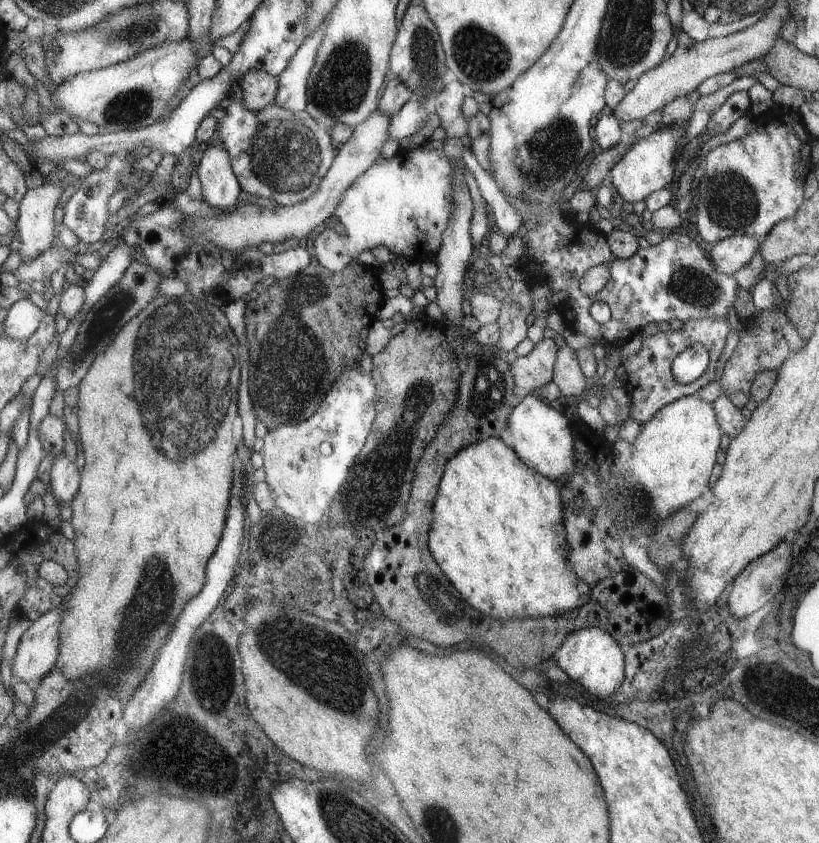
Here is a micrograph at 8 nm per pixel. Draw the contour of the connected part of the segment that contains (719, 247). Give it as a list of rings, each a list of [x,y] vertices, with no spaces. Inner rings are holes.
[[[747,234],[728,236],[711,247],[710,260],[717,272],[730,276],[749,264],[753,254],[759,250],[759,243],[760,241]]]

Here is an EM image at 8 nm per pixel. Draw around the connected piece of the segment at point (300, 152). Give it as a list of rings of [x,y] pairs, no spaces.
[[[243,99],[226,101],[218,115],[216,132],[219,142],[229,154],[231,170],[239,183],[240,190],[251,196],[269,198],[283,206],[295,206],[307,200],[309,196],[313,196],[328,172],[329,162],[334,160],[328,132],[321,128],[307,111],[294,113],[272,102],[261,110],[249,110],[245,108]]]

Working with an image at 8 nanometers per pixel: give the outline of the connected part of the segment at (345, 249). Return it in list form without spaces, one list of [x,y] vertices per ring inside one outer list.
[[[429,138],[415,149],[398,150],[391,158],[379,156],[347,186],[341,202],[331,210],[331,216],[339,220],[345,234],[337,234],[332,229],[324,229],[318,234],[313,241],[316,259],[321,266],[329,268],[329,272],[341,272],[363,250],[382,245],[397,258],[407,258],[418,263],[433,261],[453,211],[452,181],[453,174],[449,175],[449,160],[444,154],[442,141]]]

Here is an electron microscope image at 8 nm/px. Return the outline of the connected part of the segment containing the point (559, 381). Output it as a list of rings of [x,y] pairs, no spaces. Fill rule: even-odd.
[[[560,342],[556,352],[552,381],[563,396],[578,396],[586,392],[584,374],[581,372],[575,351]]]

